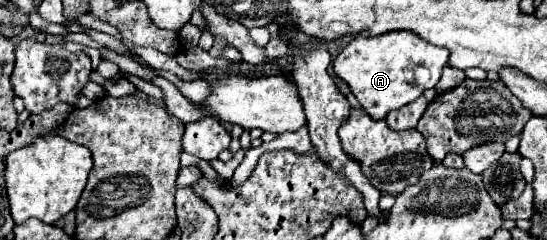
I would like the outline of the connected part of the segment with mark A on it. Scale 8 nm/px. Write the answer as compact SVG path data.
M392 31L378 37L362 35L362 39L352 39L334 59L332 69L348 83L352 95L372 119L386 119L390 111L398 111L416 101L426 89L432 89L446 67L446 59L446 49L430 45L410 35L410 31Z

